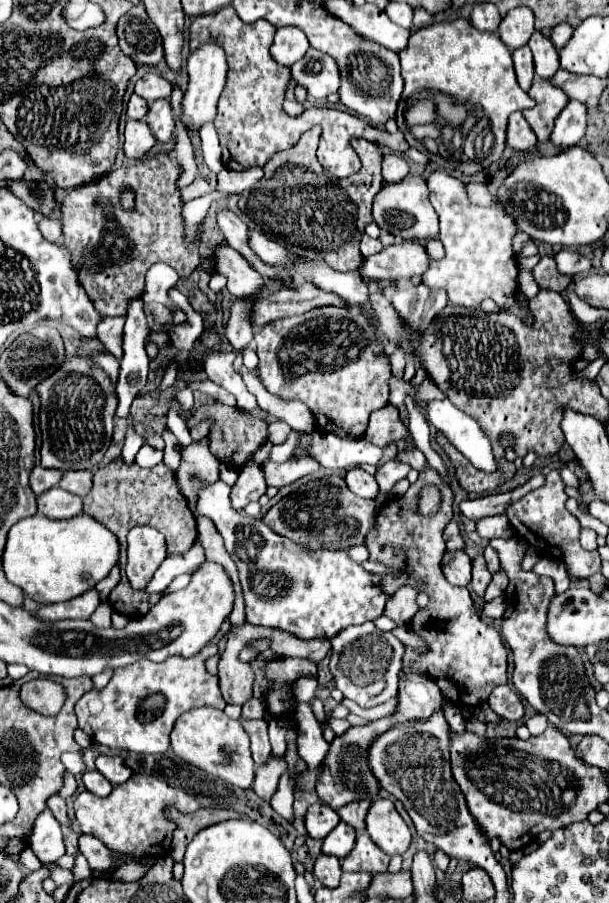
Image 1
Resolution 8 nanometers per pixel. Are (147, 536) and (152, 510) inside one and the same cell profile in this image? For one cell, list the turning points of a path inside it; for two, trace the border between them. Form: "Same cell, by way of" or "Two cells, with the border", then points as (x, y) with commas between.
Two cells, with the border (126, 540), (127, 534), (133, 528), (135, 528), (135, 526), (145, 525), (155, 527), (165, 537), (166, 551), (168, 552), (168, 555)

